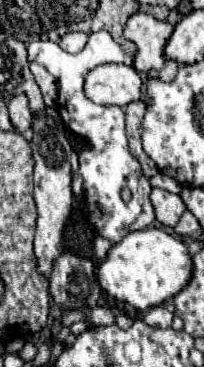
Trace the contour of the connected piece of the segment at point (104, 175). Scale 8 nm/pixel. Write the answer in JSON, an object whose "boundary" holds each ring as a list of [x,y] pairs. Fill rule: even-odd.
{"boundary":[[[106,31],[92,33],[82,51],[70,55],[60,49],[54,41],[34,41],[28,45],[28,59],[42,65],[58,83],[58,105],[56,111],[72,133],[86,139],[86,147],[78,153],[78,173],[84,181],[84,201],[90,211],[90,221],[96,225],[98,233],[112,243],[118,243],[124,235],[134,229],[144,229],[154,223],[154,209],[146,197],[146,191],[140,187],[142,169],[136,157],[128,151],[128,139],[124,131],[124,111],[120,107],[96,105],[84,95],[84,79],[88,71],[102,63],[124,63],[132,65],[132,57],[122,51],[118,43]],[[128,187],[132,191],[132,199],[128,203],[122,201],[122,189]]]}

